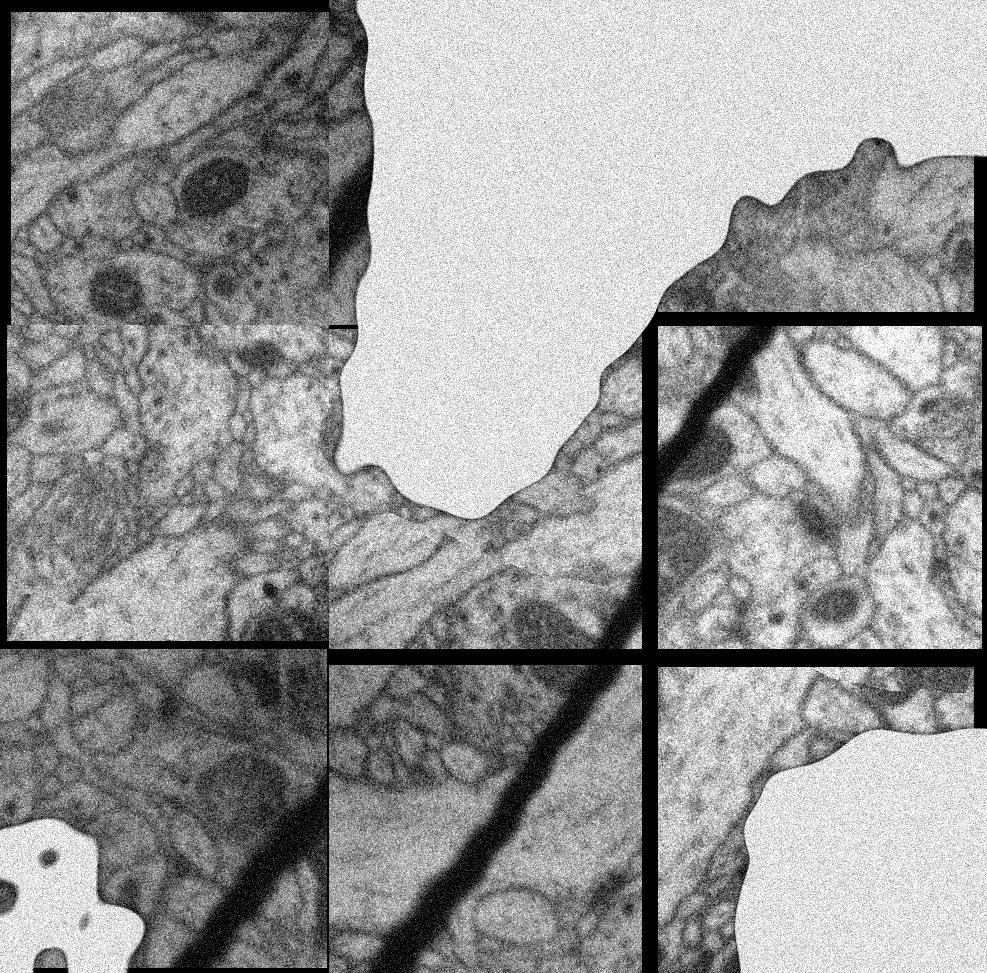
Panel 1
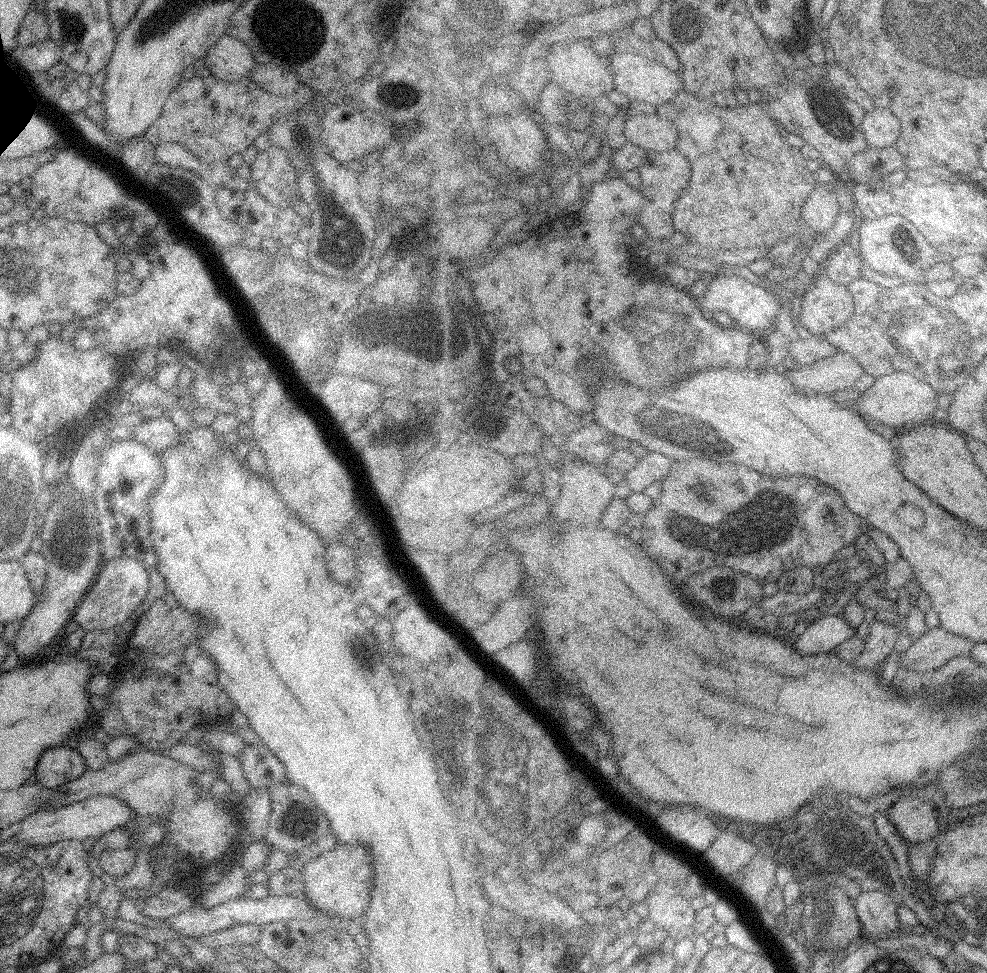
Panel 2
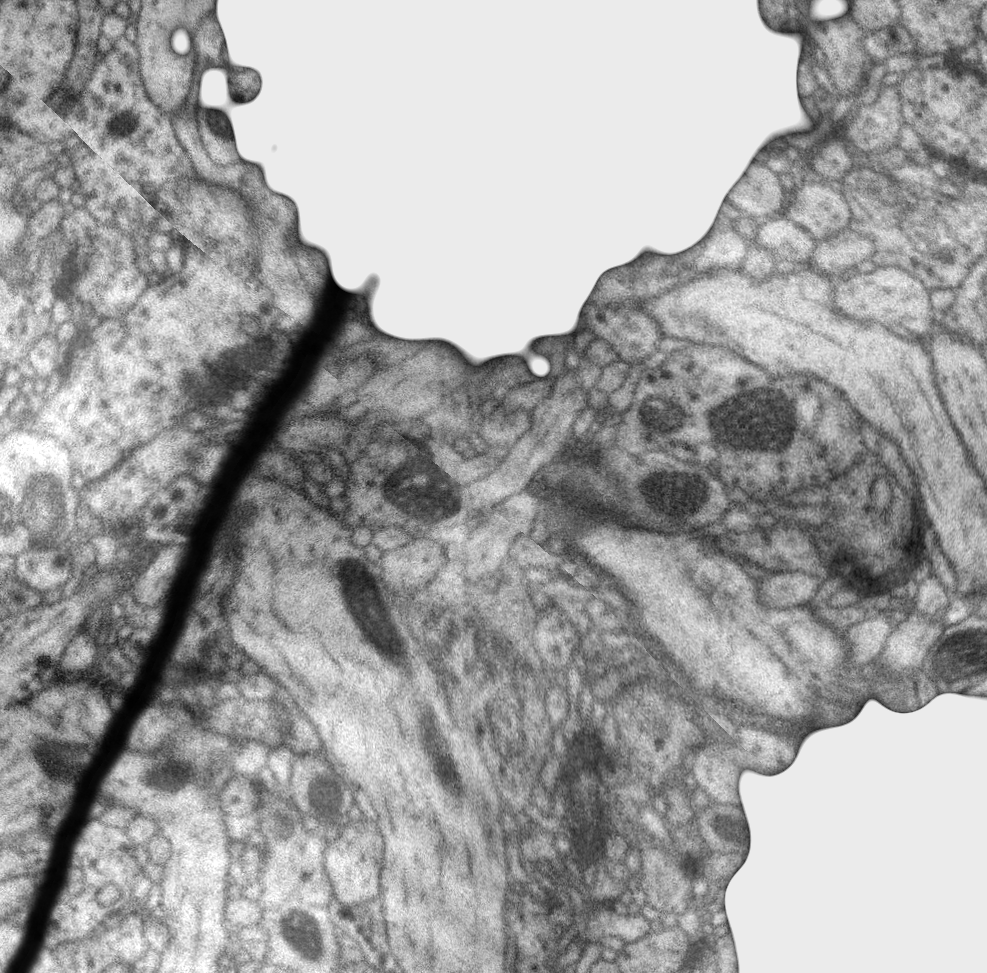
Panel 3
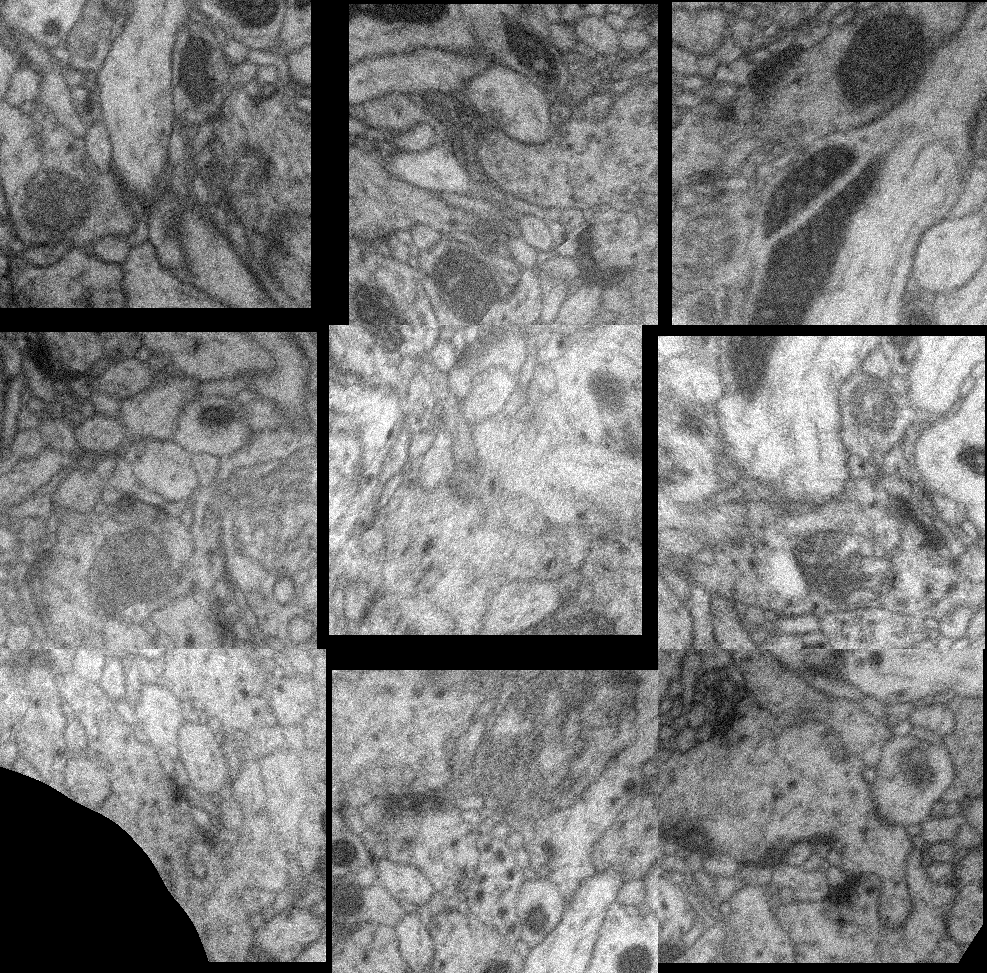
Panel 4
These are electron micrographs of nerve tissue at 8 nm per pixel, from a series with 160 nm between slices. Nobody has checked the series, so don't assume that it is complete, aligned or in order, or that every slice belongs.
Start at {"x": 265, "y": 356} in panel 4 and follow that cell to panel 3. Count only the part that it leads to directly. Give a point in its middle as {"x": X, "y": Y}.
{"x": 894, "y": 295}

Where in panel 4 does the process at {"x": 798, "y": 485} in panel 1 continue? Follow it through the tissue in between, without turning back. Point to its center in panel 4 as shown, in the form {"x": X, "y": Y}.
{"x": 416, "y": 943}

